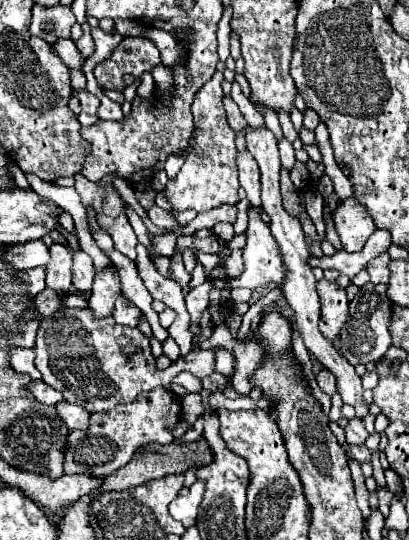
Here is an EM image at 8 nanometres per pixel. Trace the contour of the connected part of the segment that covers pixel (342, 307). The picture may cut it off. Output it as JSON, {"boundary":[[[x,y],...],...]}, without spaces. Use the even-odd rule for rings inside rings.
{"boundary":[[[320,279],[316,283],[316,289],[322,301],[320,331],[328,341],[334,341],[342,331],[342,325],[346,325],[346,317],[348,317],[346,291],[338,283],[330,283],[326,279]]]}

